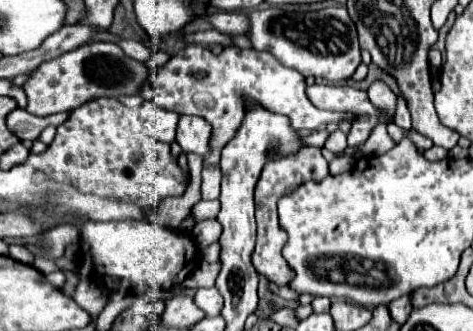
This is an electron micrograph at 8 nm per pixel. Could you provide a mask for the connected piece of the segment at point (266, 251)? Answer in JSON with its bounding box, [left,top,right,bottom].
[253,146,329,286]

